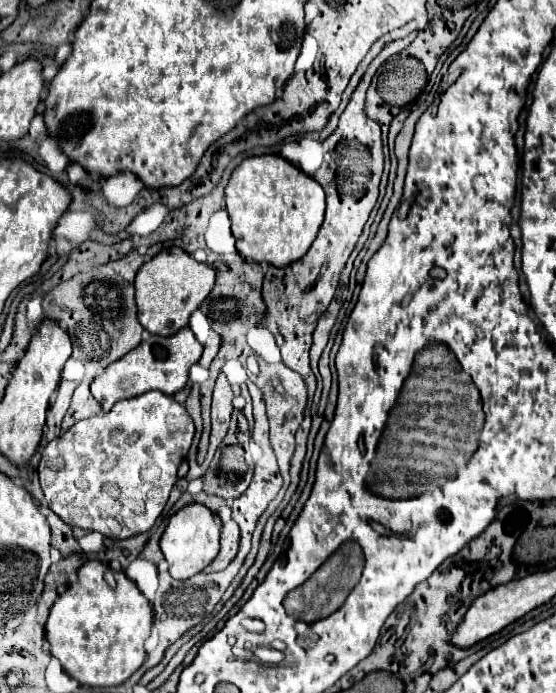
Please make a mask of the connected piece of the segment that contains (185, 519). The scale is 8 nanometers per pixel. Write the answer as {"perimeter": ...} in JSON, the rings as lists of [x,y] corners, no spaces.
{"perimeter":[[[203,504],[183,506],[169,518],[169,524],[161,536],[161,552],[169,564],[169,574],[175,580],[187,580],[209,566],[219,552],[219,524],[217,516]]]}

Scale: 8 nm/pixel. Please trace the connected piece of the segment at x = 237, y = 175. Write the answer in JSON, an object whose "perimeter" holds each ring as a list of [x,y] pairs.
{"perimeter":[[[267,154],[245,158],[231,174],[225,196],[237,250],[245,260],[257,264],[267,262],[283,268],[297,262],[311,248],[323,224],[323,188],[281,156]]]}

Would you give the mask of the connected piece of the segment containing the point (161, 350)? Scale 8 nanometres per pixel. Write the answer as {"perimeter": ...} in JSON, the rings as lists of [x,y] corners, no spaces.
{"perimeter":[[[187,326],[171,338],[149,336],[137,348],[127,352],[123,358],[109,364],[107,370],[93,380],[91,394],[101,404],[103,412],[109,412],[109,408],[113,408],[115,402],[139,396],[147,390],[159,390],[167,396],[173,396],[175,392],[183,390],[183,386],[189,380],[189,368],[195,362],[199,362],[201,354],[203,354],[203,346],[197,342],[191,328]]]}

